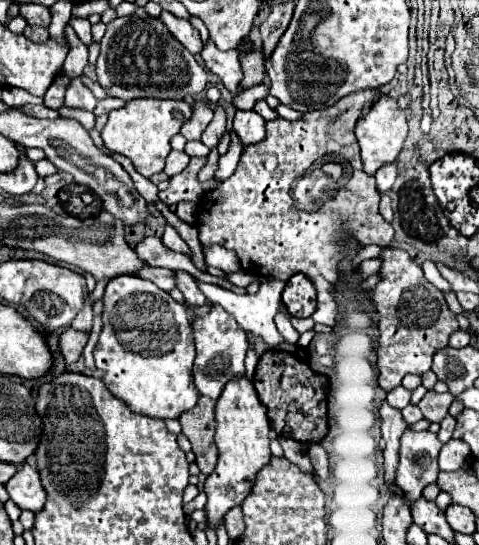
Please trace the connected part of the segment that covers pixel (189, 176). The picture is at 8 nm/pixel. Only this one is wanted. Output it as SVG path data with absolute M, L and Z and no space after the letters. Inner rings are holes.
M191 158L189 166L175 174L169 182L169 188L159 192L159 200L165 202L167 206L183 202L183 200L191 200L197 202L203 196L201 184L197 182L197 172L207 164L207 158Z

